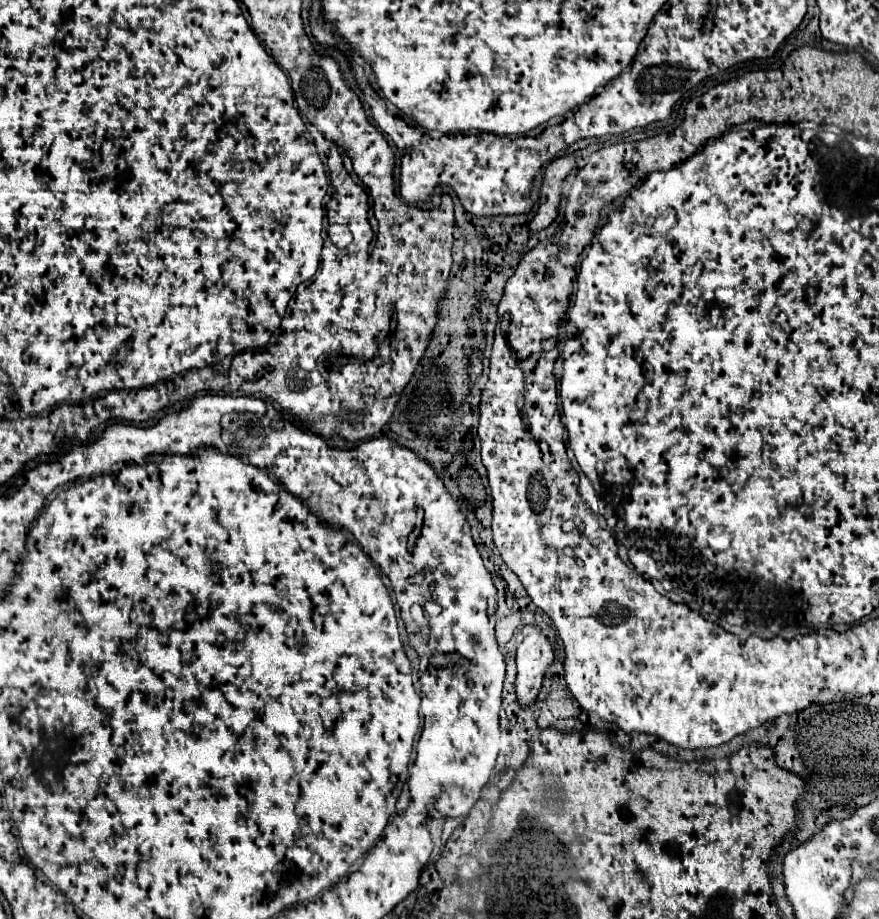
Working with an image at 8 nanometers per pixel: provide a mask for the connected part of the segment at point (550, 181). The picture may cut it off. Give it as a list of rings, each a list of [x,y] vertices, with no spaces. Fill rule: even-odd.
[[[574,156],[558,158],[548,164],[542,178],[542,188],[540,188],[540,206],[538,206],[536,216],[528,224],[532,232],[544,230],[554,222],[558,214],[558,204],[560,204],[560,188],[562,188],[564,178],[570,174],[572,166],[574,166]]]

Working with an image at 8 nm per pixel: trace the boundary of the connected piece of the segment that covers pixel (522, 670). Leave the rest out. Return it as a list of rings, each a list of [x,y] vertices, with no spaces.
[[[524,626],[520,634],[522,642],[516,650],[516,696],[520,706],[530,706],[540,692],[546,668],[554,662],[554,654],[548,638],[540,632],[540,628]]]

